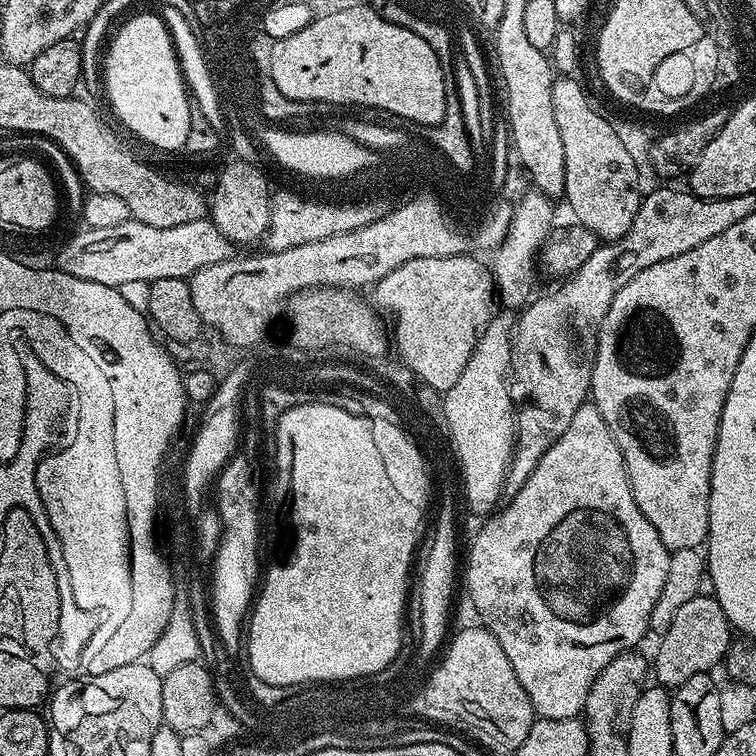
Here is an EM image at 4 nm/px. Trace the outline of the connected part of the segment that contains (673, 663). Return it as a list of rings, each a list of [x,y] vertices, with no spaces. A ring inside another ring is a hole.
[[[701,594],[690,598],[686,606],[681,606],[678,614],[674,614],[674,622],[670,622],[670,630],[662,633],[659,640],[660,649],[656,652],[656,664],[654,660],[655,683],[675,690],[682,682],[694,678],[694,674],[711,673],[712,667],[727,657],[728,649],[734,643],[734,629],[715,595]]]

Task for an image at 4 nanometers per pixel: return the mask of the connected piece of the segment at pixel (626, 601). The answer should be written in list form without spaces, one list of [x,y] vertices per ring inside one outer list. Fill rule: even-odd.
[[[586,402],[570,418],[570,426],[542,454],[538,466],[534,466],[534,474],[526,478],[526,482],[517,492],[511,493],[508,505],[491,517],[492,521],[472,540],[472,549],[468,552],[468,596],[481,616],[483,627],[498,638],[498,646],[506,650],[506,658],[510,658],[510,666],[514,666],[514,674],[518,674],[518,682],[522,682],[522,690],[532,703],[533,713],[546,720],[574,720],[584,711],[584,703],[590,694],[590,688],[606,670],[606,666],[623,652],[635,649],[636,643],[649,631],[650,614],[654,610],[654,602],[658,602],[658,594],[662,594],[662,586],[666,586],[666,570],[670,570],[670,550],[658,538],[658,530],[650,526],[646,514],[638,510],[638,502],[634,502],[634,494],[630,490],[630,482],[626,474],[626,466],[622,454],[618,450],[616,440],[604,421],[604,415],[598,411],[595,403]]]

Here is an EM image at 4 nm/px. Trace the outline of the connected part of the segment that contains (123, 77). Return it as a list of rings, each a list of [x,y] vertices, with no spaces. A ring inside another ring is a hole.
[[[144,12],[141,16],[131,16],[129,15],[115,29],[111,37],[112,45],[110,45],[111,40],[107,45],[106,55],[102,60],[103,87],[108,87],[109,98],[116,100],[117,118],[134,135],[141,136],[146,143],[153,144],[156,148],[165,148],[168,152],[174,151],[175,148],[183,149],[190,129],[190,106],[188,104],[190,95],[188,88],[185,87],[183,74],[180,72],[169,28],[159,15],[156,17],[152,12]]]

